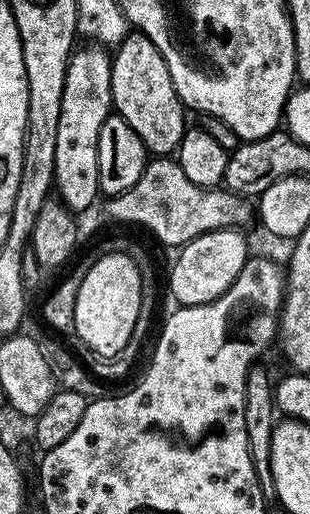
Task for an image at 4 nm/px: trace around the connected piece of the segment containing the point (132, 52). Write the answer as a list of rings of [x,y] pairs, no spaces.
[[[131,32],[116,46],[111,54],[113,64],[111,66],[111,96],[113,97],[113,110],[131,128],[135,128],[135,136],[143,140],[146,151],[153,156],[169,156],[181,145],[187,129],[185,114],[187,108],[181,102],[181,97],[175,92],[175,84],[171,80],[171,72],[167,72],[167,60],[159,56],[159,48],[151,44],[146,34]]]

